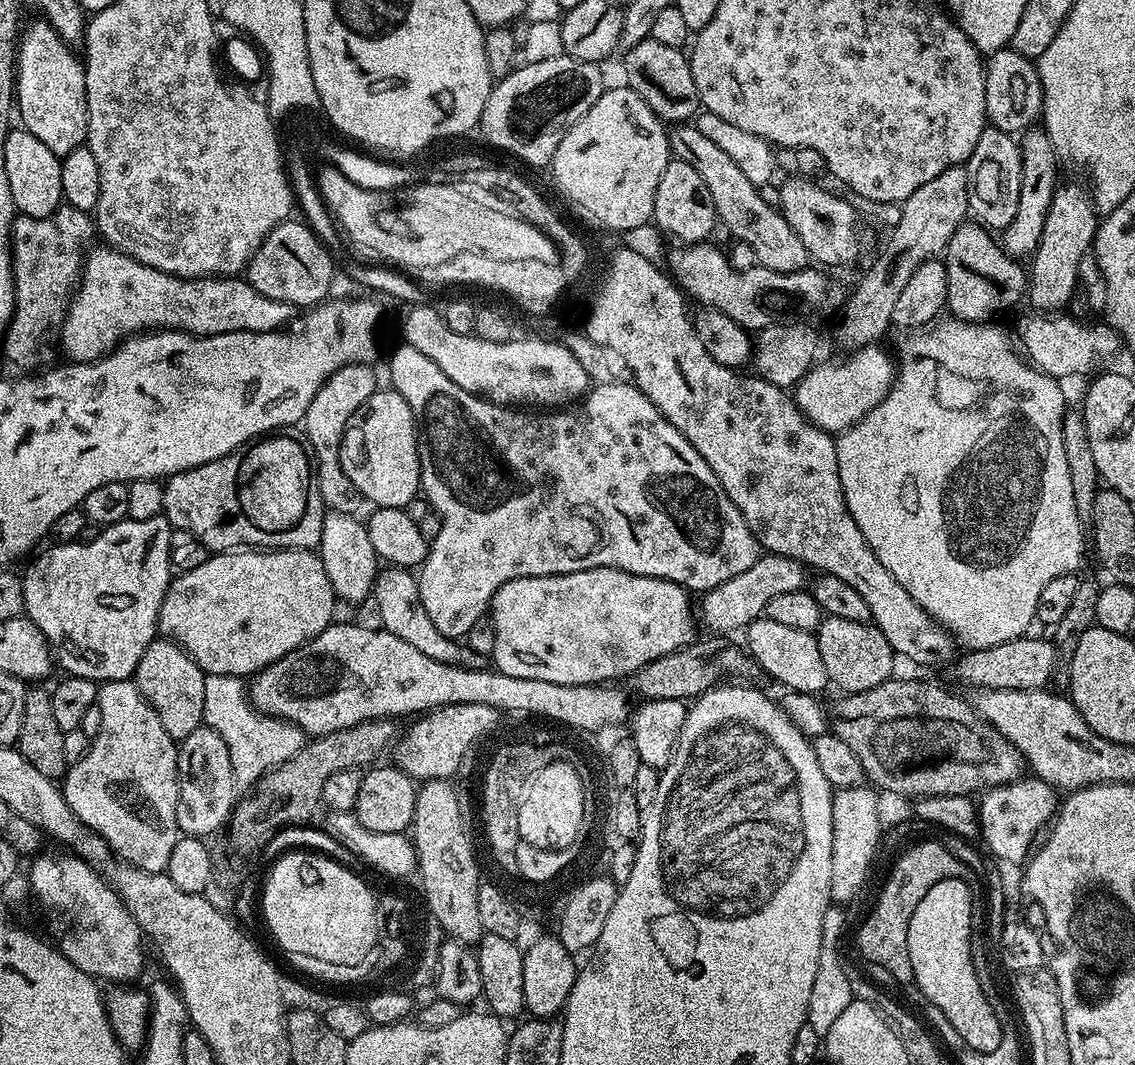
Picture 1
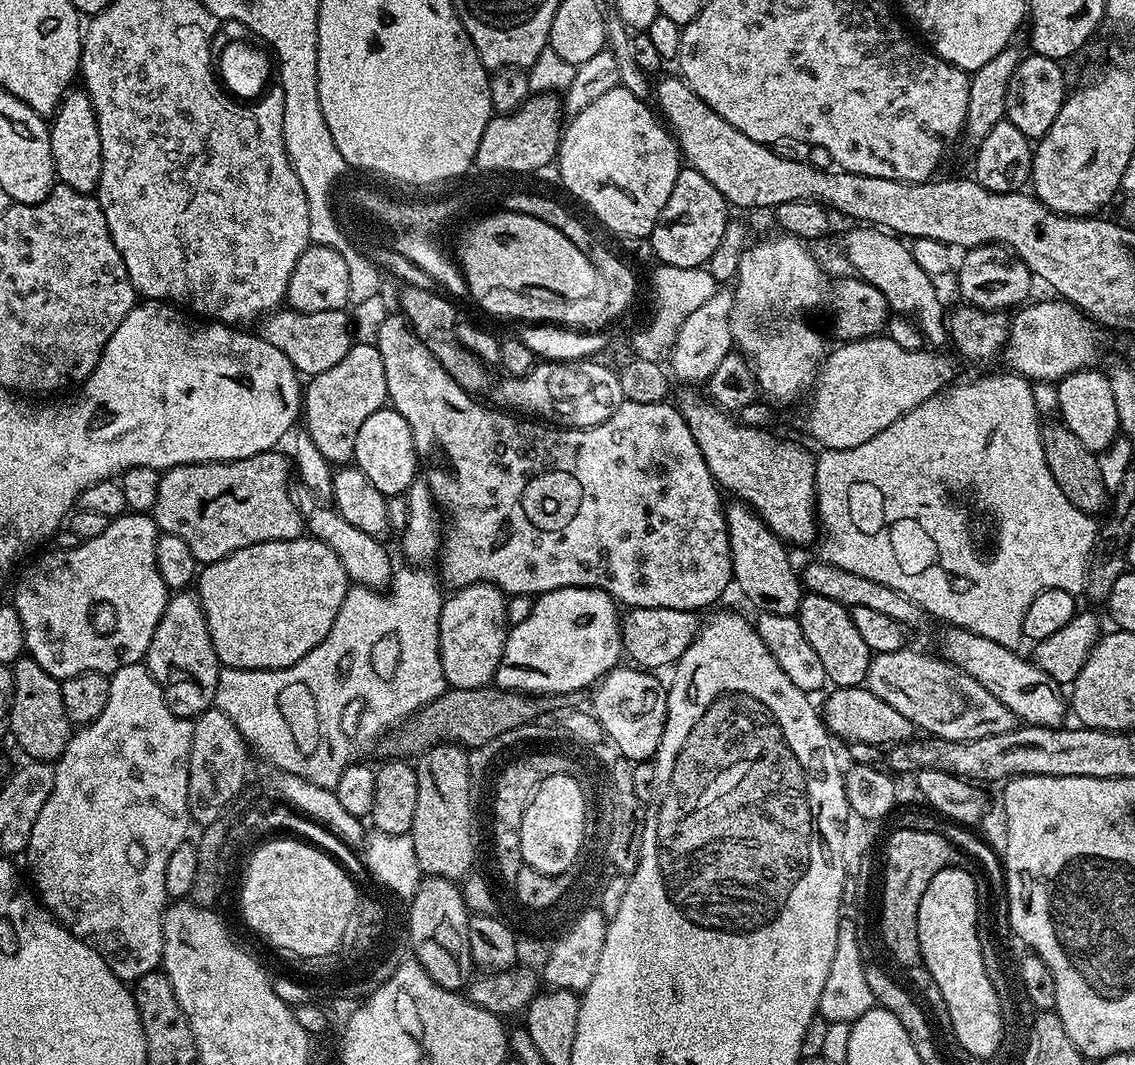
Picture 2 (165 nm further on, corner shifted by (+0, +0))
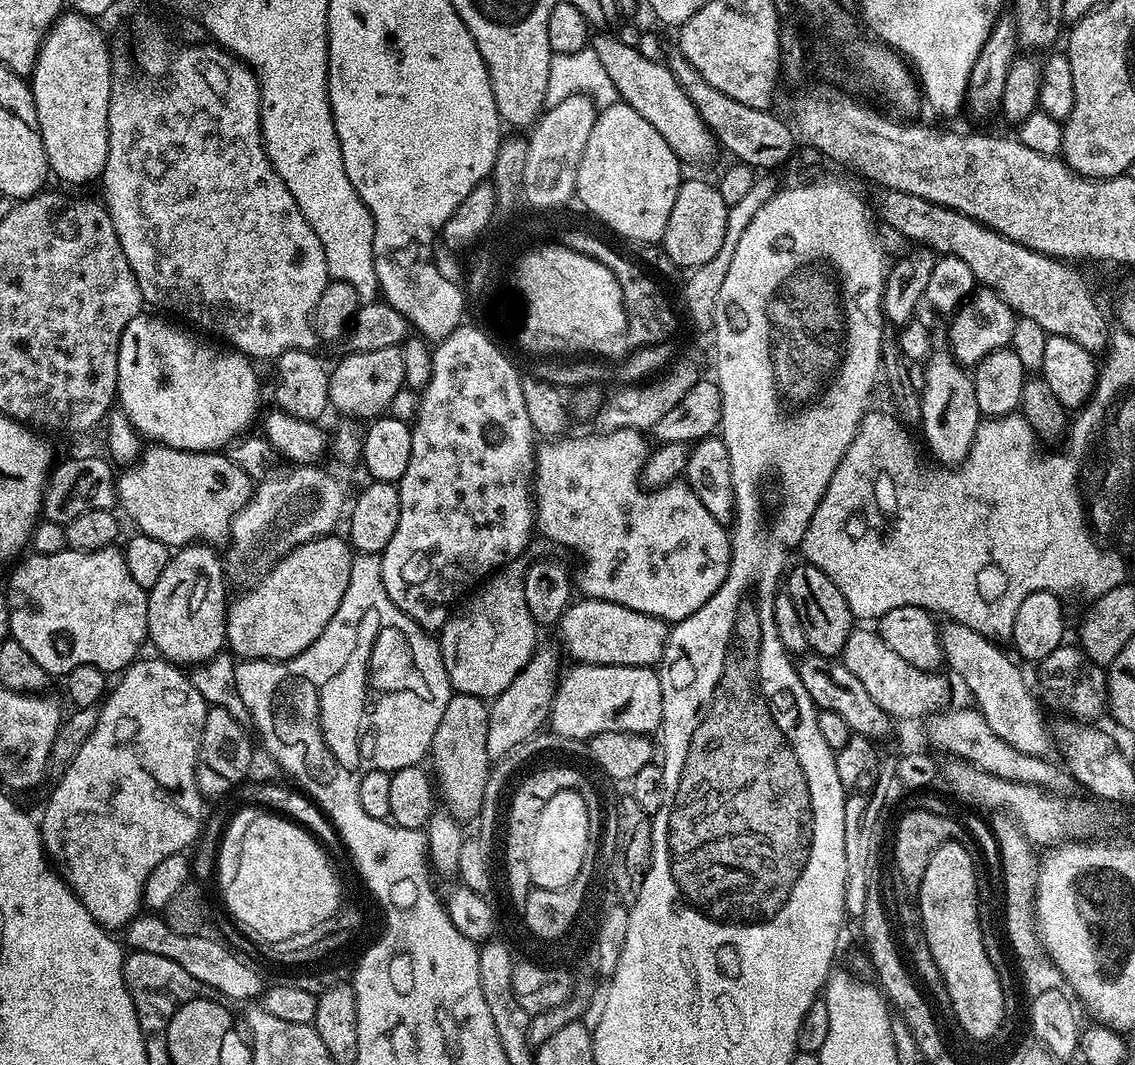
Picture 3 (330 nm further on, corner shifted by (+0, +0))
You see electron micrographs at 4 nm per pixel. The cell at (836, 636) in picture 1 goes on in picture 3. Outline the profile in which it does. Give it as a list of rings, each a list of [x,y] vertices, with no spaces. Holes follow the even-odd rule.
[[[800,562],[797,568],[787,569],[786,591],[790,602],[798,606],[798,618],[802,618],[802,630],[806,630],[806,642],[809,649],[817,656],[836,658],[844,651],[844,643],[854,631],[854,617],[850,606],[846,606],[846,598],[842,598],[842,590],[830,582],[818,566]]]

